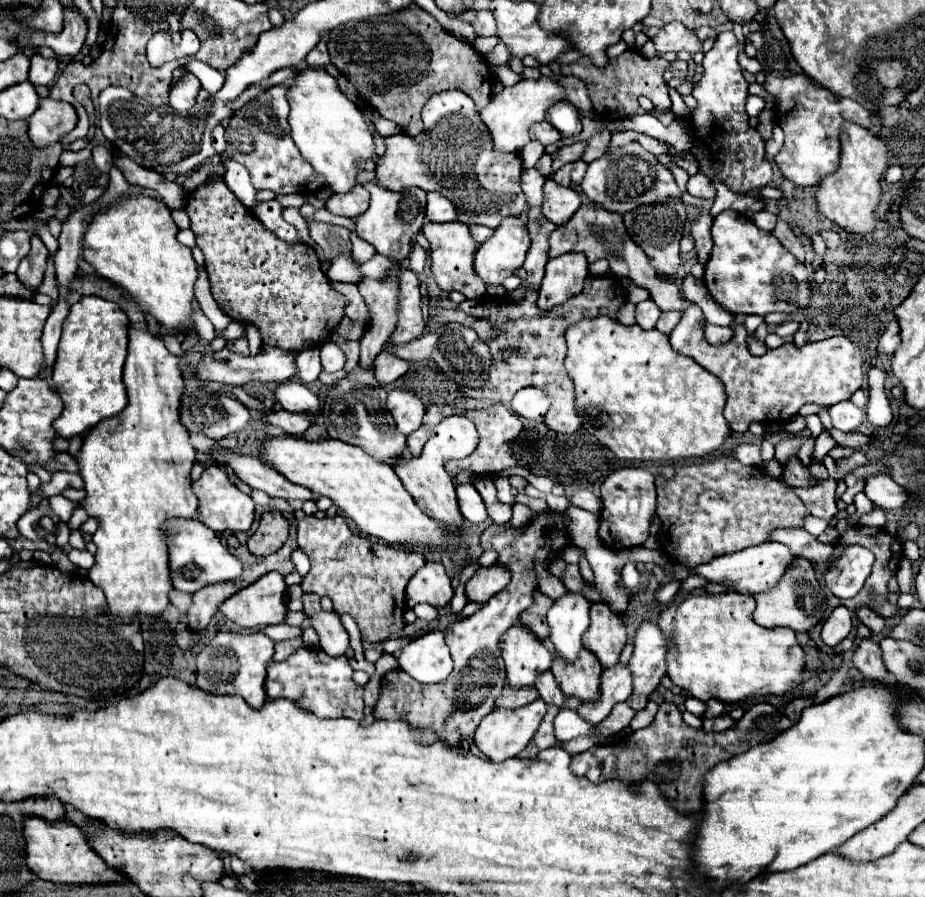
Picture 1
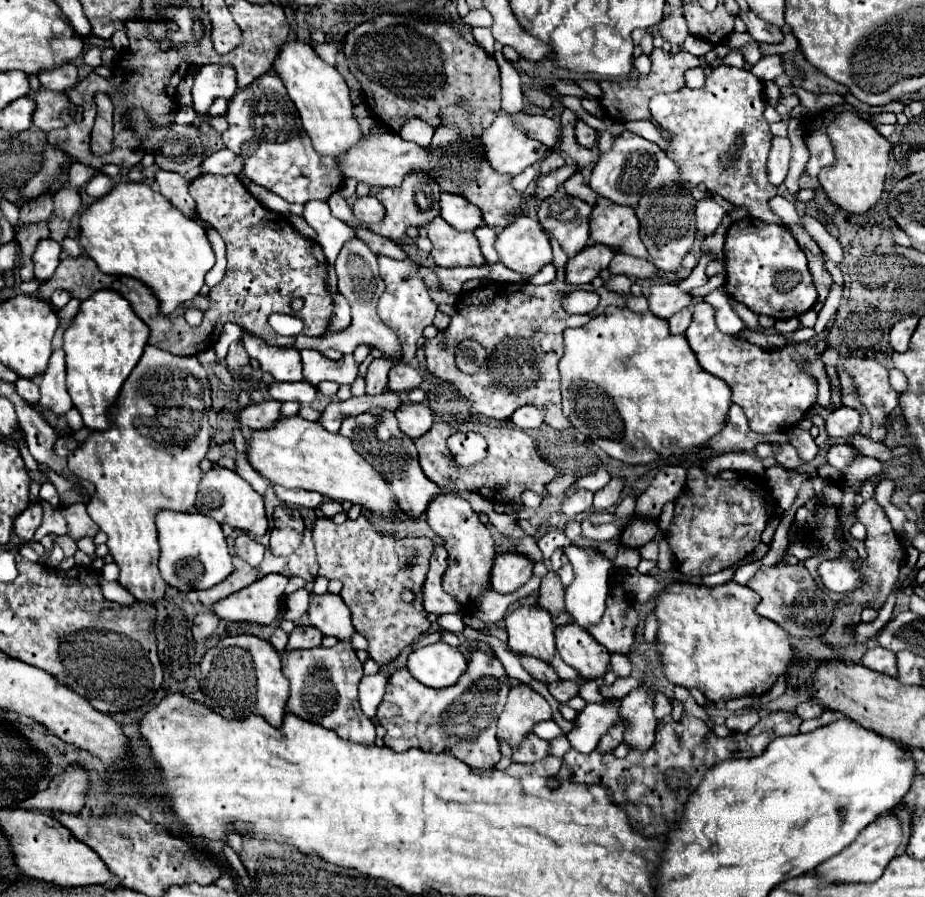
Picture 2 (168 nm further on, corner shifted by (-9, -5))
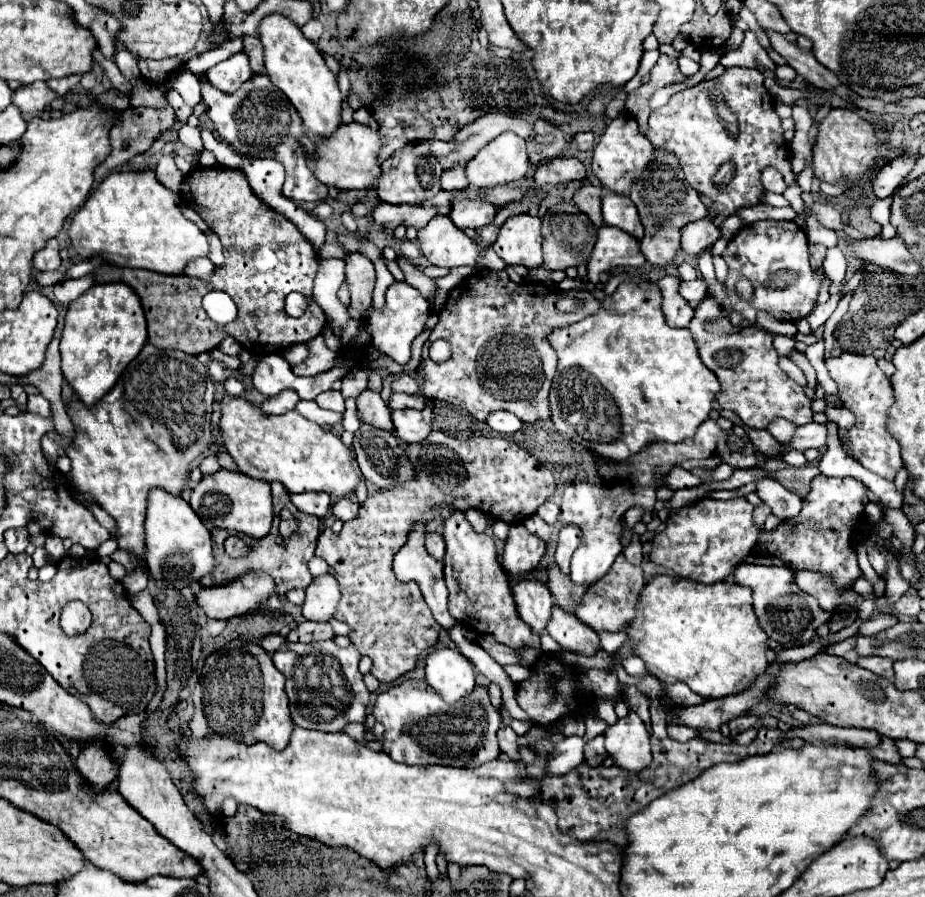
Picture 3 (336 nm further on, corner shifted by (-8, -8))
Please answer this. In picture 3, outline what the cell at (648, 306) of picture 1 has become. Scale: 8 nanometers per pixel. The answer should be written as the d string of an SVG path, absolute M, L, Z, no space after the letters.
M697 278L693 282L681 282L679 292L687 302L701 302L707 296L707 288L709 288L707 280Z

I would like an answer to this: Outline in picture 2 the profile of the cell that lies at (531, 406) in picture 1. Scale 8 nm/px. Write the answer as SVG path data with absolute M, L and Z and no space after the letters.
M524 405L512 413L512 423L520 429L540 429L544 425L544 411L540 407Z

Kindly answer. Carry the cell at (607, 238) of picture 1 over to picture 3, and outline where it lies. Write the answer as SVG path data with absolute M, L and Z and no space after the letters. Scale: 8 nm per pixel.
M607 192L603 196L603 220L607 226L617 226L637 240L643 238L643 224L639 220L639 212L629 196L619 196L615 192Z

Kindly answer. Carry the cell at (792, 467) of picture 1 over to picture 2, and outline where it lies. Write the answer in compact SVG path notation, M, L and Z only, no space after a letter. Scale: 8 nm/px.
M790 443L778 447L778 451L776 451L776 461L778 461L782 467L786 467L786 469L798 469L800 463L802 463L802 459L796 455L796 449L794 449Z

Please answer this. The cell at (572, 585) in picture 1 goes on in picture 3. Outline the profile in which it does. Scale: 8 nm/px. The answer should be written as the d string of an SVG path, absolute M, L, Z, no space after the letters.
M565 526L559 532L559 544L557 544L557 552L555 552L555 562L559 564L559 568L563 568L565 574L569 574L569 560L575 552L575 548L579 546L581 540L581 532L577 526Z

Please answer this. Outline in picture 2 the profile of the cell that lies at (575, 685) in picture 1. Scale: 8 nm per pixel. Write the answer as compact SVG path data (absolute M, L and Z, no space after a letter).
M576 623L558 627L556 635L556 649L562 661L578 671L578 675L586 679L604 677L610 669L610 653L602 649L598 641L590 637L590 633Z

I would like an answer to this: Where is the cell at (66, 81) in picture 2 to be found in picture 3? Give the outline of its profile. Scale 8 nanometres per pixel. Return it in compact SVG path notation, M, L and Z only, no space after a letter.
M65 76L65 78L57 78L57 80L49 80L47 84L53 92L57 92L59 96L65 96L79 82L81 82L81 76Z

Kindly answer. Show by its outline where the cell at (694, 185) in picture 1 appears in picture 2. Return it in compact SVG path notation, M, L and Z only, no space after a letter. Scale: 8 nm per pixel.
M710 195L710 197L706 197L706 199L700 199L700 201L696 203L696 227L700 229L702 235L714 233L724 215L726 215L726 211L724 211L724 207L714 199L714 195Z

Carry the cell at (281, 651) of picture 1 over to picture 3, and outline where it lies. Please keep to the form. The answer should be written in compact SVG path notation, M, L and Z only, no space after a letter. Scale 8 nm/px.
M305 620L301 622L295 630L289 632L287 636L291 642L319 642L319 640L331 640L335 638L335 632L329 622L311 622Z

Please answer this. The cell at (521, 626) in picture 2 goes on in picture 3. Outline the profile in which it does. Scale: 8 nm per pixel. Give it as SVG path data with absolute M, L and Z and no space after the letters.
M533 576L521 578L513 586L513 596L515 596L521 620L527 622L533 632L541 634L547 626L547 620L553 608L553 596L547 588L547 582Z

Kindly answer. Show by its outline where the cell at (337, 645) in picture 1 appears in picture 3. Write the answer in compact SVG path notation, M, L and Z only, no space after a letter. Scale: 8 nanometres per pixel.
M331 574L315 576L305 592L307 598L303 602L303 616L307 620L331 620L341 598L337 580Z

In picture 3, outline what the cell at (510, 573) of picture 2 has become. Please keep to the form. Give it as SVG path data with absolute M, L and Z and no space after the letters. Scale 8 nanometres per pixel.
M513 524L509 536L505 540L505 554L503 554L503 568L513 574L521 576L531 572L545 554L545 542L531 534L523 524Z

